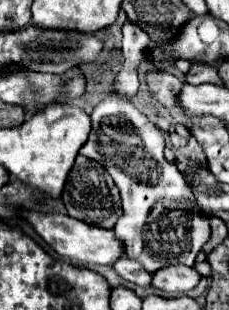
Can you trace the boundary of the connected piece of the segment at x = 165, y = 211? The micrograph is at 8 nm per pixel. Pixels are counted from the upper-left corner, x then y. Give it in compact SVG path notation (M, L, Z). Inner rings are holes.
M127 19L123 23L123 41L121 41L123 67L121 67L119 75L115 77L115 83L113 83L115 95L103 99L93 109L93 113L91 113L93 129L89 133L87 143L81 147L79 153L83 157L87 157L87 159L93 159L93 161L101 163L109 171L109 175L113 177L115 185L121 191L123 217L119 217L113 233L123 245L123 255L127 259L139 261L149 273L155 273L161 267L175 265L175 263L193 265L199 249L207 243L211 229L209 229L209 219L203 219L199 215L199 207L195 203L195 197L193 197L191 189L187 187L187 183L185 183L183 175L179 173L179 169L175 165L169 165L165 161L165 157L163 157L163 147L165 147L163 131L153 123L153 119L149 119L145 113L141 113L131 103L131 99L133 99L133 95L137 93L137 87L139 87L137 69L145 61L145 49L147 47L151 47L149 35L141 27L137 27L137 23L131 23L131 19Z

